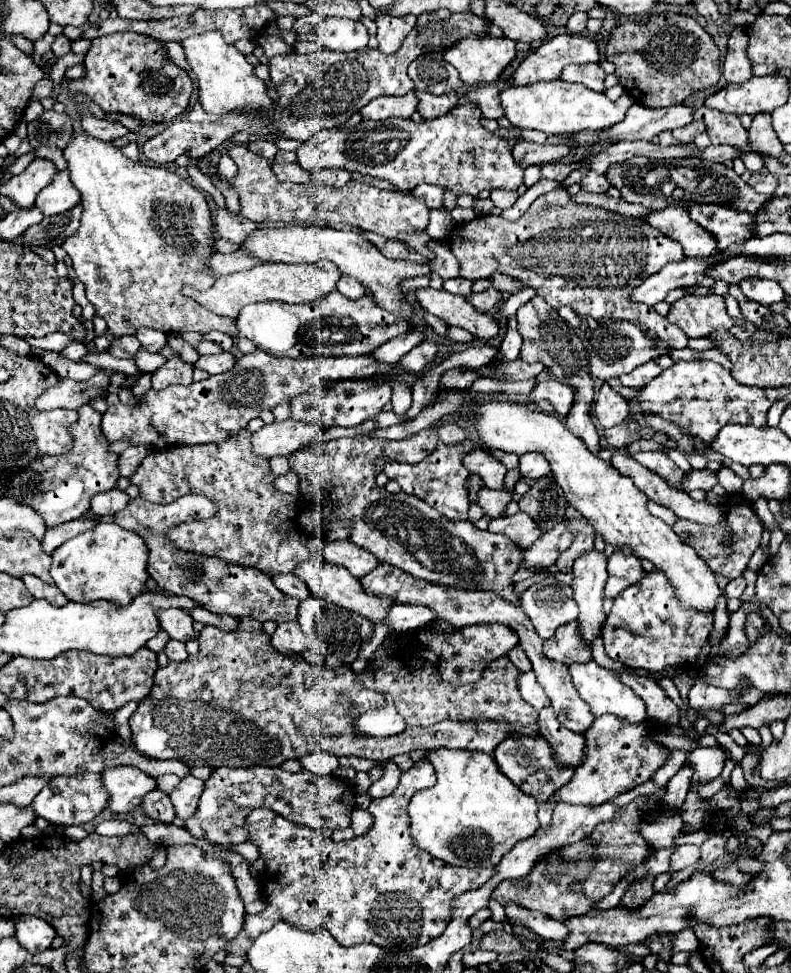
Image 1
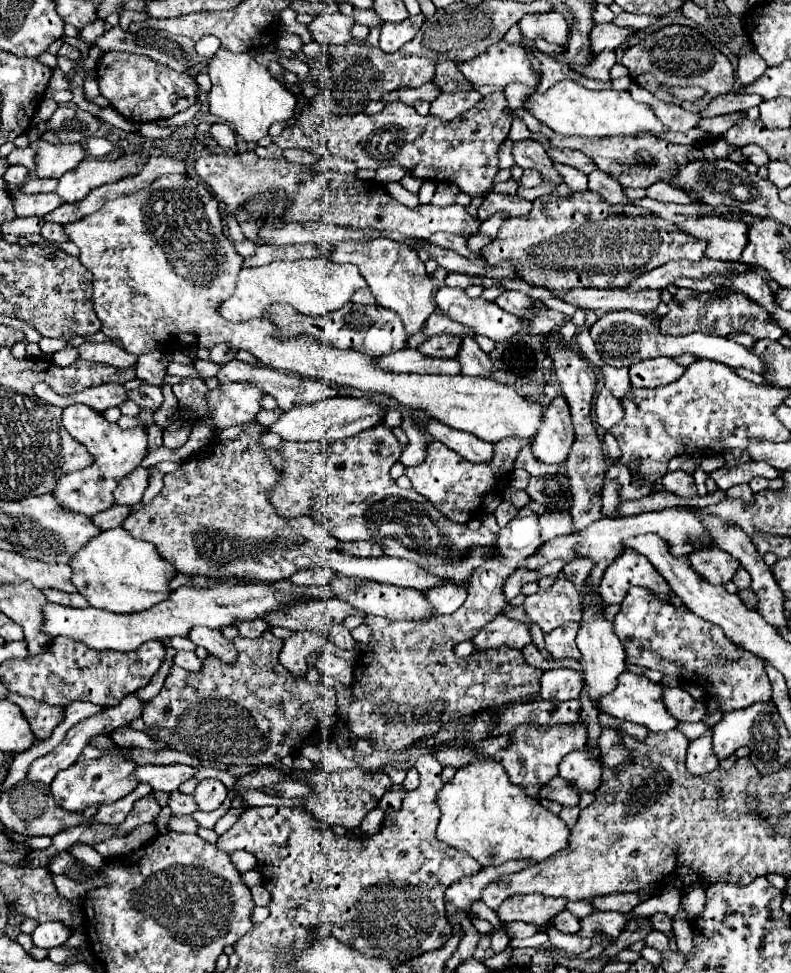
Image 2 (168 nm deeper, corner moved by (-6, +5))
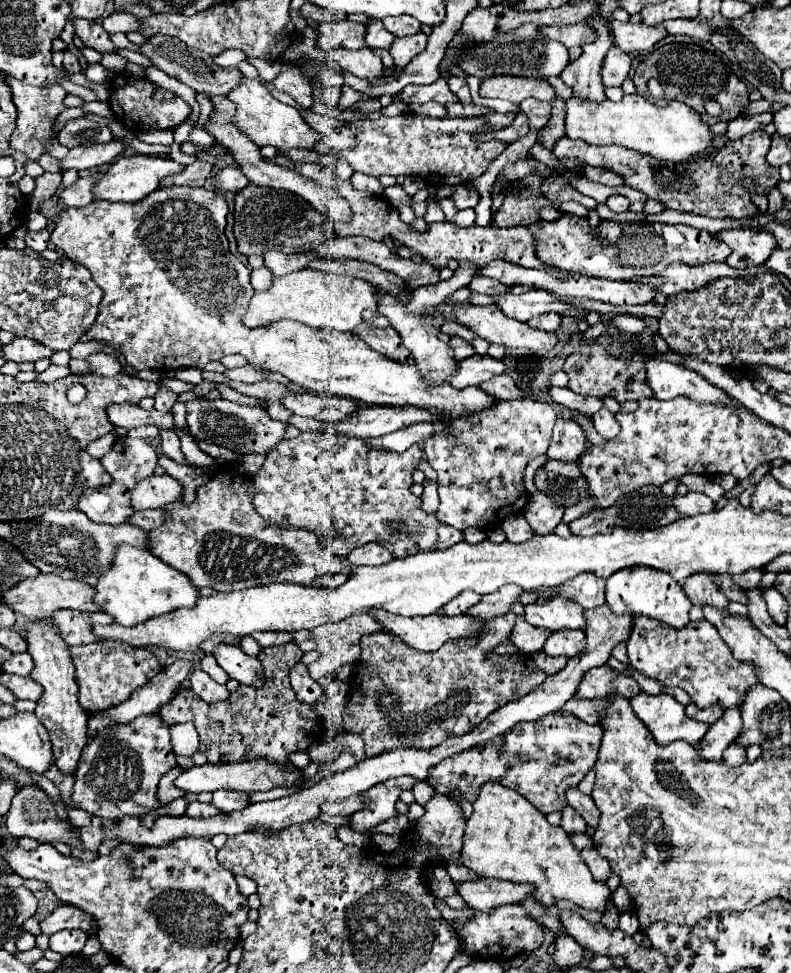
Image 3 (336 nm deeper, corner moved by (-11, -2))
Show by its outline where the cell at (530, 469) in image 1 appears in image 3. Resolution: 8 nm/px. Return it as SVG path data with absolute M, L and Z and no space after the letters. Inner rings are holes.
M559 417L553 429L553 439L547 455L549 459L557 461L579 461L585 451L585 441L585 433L575 421Z

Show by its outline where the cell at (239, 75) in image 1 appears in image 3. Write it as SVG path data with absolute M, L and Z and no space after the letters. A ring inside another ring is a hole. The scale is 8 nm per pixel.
M243 77L239 81L239 85L229 91L227 99L231 103L235 103L235 115L229 123L239 127L257 147L273 145L279 151L285 151L285 149L291 149L291 147L311 149L319 139L319 135L305 123L299 109L291 107L291 105L285 105L279 99L275 99L259 77L255 77L255 79Z

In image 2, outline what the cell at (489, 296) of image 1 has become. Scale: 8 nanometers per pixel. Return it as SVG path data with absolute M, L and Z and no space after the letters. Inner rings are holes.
M508 290L504 292L500 298L494 300L502 310L526 320L530 316L530 310L536 306L536 300L532 300L530 296L522 294L522 292L514 292L514 290Z

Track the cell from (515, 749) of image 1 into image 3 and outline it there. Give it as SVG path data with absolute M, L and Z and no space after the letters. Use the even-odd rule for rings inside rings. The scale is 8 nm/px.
M565 805L561 813L563 813L561 827L563 827L567 833L579 833L579 831L585 831L585 829L587 829L583 817L581 817L571 805Z

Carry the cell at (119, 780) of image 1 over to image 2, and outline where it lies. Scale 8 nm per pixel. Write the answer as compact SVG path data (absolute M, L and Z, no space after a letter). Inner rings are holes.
M184 764L174 766L138 766L134 776L138 782L152 784L154 792L174 792L178 786L190 778L194 778L194 768Z

